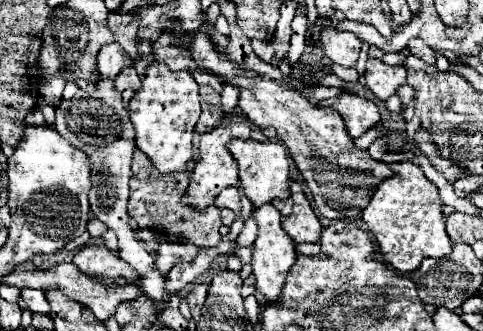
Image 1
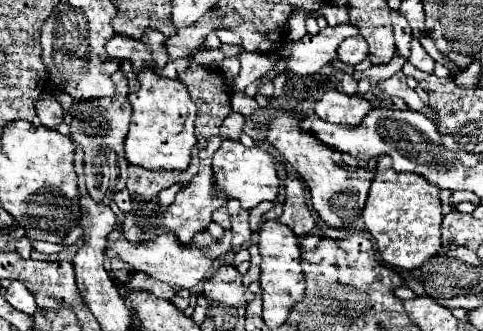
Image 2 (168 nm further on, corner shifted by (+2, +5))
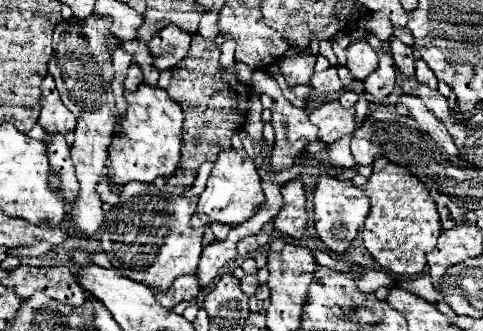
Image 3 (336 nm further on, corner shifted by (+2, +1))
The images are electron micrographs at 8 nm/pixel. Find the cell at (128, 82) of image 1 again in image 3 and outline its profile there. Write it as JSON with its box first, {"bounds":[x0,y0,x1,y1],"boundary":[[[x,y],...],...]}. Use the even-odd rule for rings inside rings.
{"bounds":[124,64,144,90],"boundary":[[[132,64],[130,70],[128,70],[128,76],[126,76],[126,82],[124,82],[126,90],[136,90],[142,82],[144,82],[144,78],[142,78],[140,66],[138,66],[138,64]]]}

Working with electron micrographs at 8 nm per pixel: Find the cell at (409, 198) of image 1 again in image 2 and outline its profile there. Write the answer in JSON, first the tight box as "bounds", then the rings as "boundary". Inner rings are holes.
{"bounds":[362,156,442,270],"boundary":[[[380,156],[374,170],[374,180],[362,218],[366,230],[374,236],[382,260],[390,266],[414,270],[422,266],[428,258],[438,254],[442,248],[440,240],[440,222],[442,222],[442,204],[438,198],[438,188],[428,184],[426,178],[412,172],[396,172],[392,168],[390,156]]]}

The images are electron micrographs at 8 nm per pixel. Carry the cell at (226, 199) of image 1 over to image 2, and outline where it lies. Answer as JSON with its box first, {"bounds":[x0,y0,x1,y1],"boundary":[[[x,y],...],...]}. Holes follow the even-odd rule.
{"bounds":[228,198,252,248],"boundary":[[[230,198],[228,200],[228,210],[230,210],[230,218],[232,218],[232,246],[238,248],[240,244],[248,242],[250,236],[252,236],[252,230],[250,230],[250,224],[248,224],[248,212],[242,210],[242,206],[238,206],[236,198]]]}

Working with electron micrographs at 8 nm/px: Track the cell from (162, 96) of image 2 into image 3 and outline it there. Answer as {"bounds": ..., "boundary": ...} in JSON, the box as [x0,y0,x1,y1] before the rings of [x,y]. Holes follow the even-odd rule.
{"bounds":[106,84,182,186],"boundary":[[[140,84],[136,92],[124,92],[128,102],[126,114],[116,124],[114,138],[108,148],[108,170],[106,176],[116,184],[122,186],[126,182],[144,182],[150,184],[158,176],[172,176],[176,164],[180,162],[180,146],[182,146],[182,108],[178,102],[170,100],[166,90],[156,86]]]}

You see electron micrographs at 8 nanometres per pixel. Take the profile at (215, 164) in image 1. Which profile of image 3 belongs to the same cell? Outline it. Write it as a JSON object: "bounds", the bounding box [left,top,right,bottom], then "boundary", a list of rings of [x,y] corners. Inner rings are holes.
{"bounds":[98,182,204,292],"boundary":[[[128,182],[120,190],[120,202],[104,216],[98,240],[112,266],[122,268],[126,278],[166,292],[178,276],[194,274],[200,262],[204,228],[194,230],[190,226],[192,212],[194,198],[164,198],[148,184]]]}

